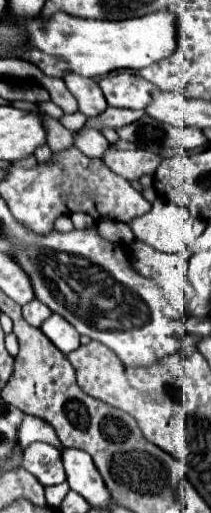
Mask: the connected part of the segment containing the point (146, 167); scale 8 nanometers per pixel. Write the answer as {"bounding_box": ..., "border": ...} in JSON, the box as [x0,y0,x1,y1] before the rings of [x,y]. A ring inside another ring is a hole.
{"bounding_box":[103,144,161,180],"border":[[[109,144],[103,154],[105,164],[125,180],[139,180],[141,176],[153,176],[161,158],[147,150],[117,150],[115,144]]]}

